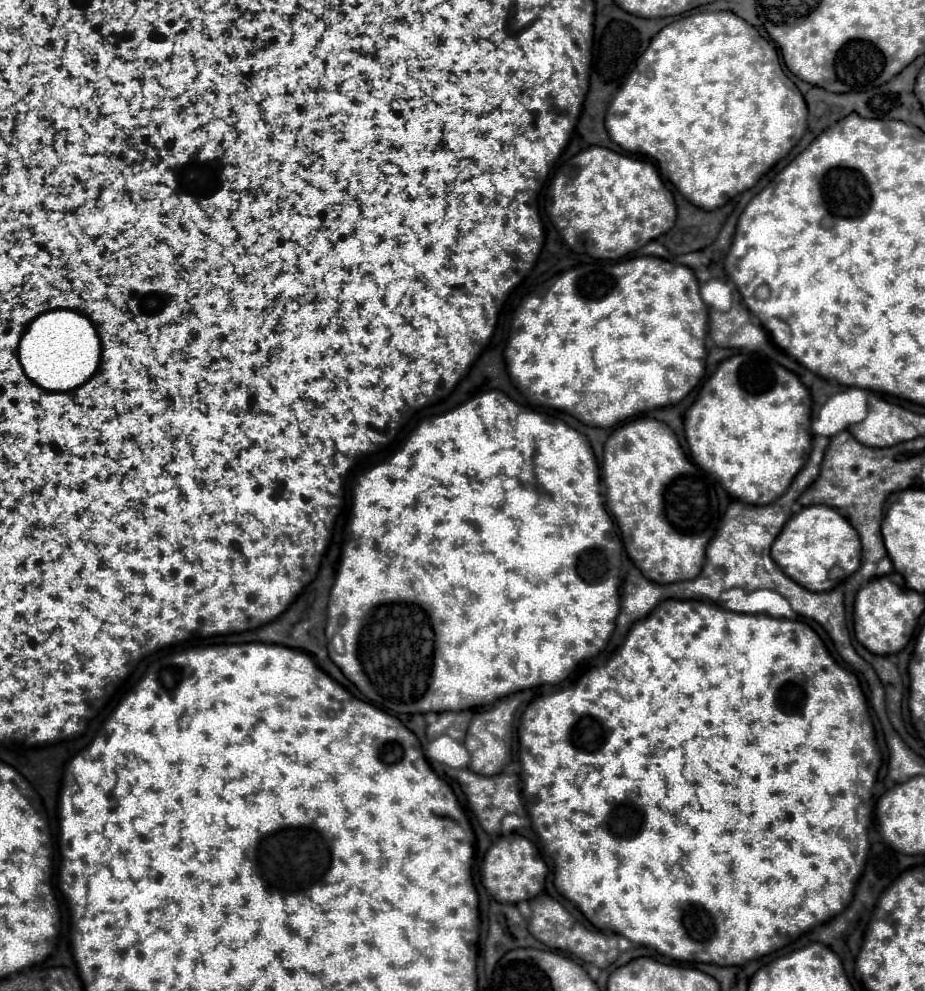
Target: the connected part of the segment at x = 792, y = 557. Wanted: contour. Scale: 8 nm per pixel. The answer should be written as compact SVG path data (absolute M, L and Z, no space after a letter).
M810 505L786 521L782 533L772 545L772 559L778 563L782 573L804 589L828 591L836 585L836 579L830 577L834 567L840 567L846 575L852 575L860 567L858 533L836 509L828 505Z

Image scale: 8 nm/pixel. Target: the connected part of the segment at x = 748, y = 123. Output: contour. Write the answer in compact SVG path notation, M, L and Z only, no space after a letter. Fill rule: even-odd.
M714 11L699 12L696 14L683 16L670 23L668 27L664 27L648 45L646 53L637 59L634 71L628 75L624 87L618 91L618 95L614 97L614 101L610 103L608 111L606 111L606 129L610 133L610 139L620 145L624 151L642 155L652 159L660 173L672 181L672 185L696 207L704 209L704 211L712 211L722 207L726 201L730 201L734 195L754 187L754 183L782 157L786 157L790 153L790 149L802 139L804 131L806 131L806 103L802 93L798 91L798 87L784 75L782 65L780 65L780 57L778 51L772 43L768 43L764 37L760 37L760 33L746 23L744 19L740 19L738 15L734 15L732 11Z

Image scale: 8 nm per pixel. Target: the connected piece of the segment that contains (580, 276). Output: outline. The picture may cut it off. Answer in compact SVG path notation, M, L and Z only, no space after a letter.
M632 257L632 259L624 259L624 261L592 261L592 263L572 267L568 271L560 273L558 277L548 279L518 307L516 317L512 321L512 337L508 341L504 357L506 357L510 379L514 381L514 385L520 389L520 393L532 405L560 409L590 427L614 427L620 421L626 421L638 413L676 405L696 387L696 383L704 375L706 323L708 323L708 307L700 299L698 281L696 281L692 269L688 269L684 265L674 265L660 257Z

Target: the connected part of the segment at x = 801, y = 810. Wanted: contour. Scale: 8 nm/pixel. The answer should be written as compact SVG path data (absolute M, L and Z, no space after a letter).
M668 599L662 601L646 619L638 621L632 625L630 635L625 640L608 665L592 668L580 676L570 686L560 689L552 695L540 697L532 701L526 711L522 713L520 728L518 729L520 748L518 751L520 767L520 781L522 781L522 797L528 807L528 815L532 819L532 825L540 837L540 852L543 860L548 866L554 866L555 887L570 901L574 901L584 917L600 931L610 931L624 935L626 939L638 943L638 945L648 945L654 947L658 953L674 959L674 961L688 961L688 963L714 963L714 965L744 965L748 961L760 959L786 943L794 941L798 935L806 933L808 929L828 921L830 917L838 915L852 899L854 885L862 875L864 863L869 852L869 840L866 835L866 827L872 815L872 787L878 770L882 765L882 757L876 745L874 727L868 717L868 707L866 707L866 697L860 689L860 683L854 673L842 669L826 651L822 639L802 621L792 621L792 619L778 619L770 615L746 615L746 613L734 613L718 607L716 603L710 601L700 601L700 599L676 600Z

